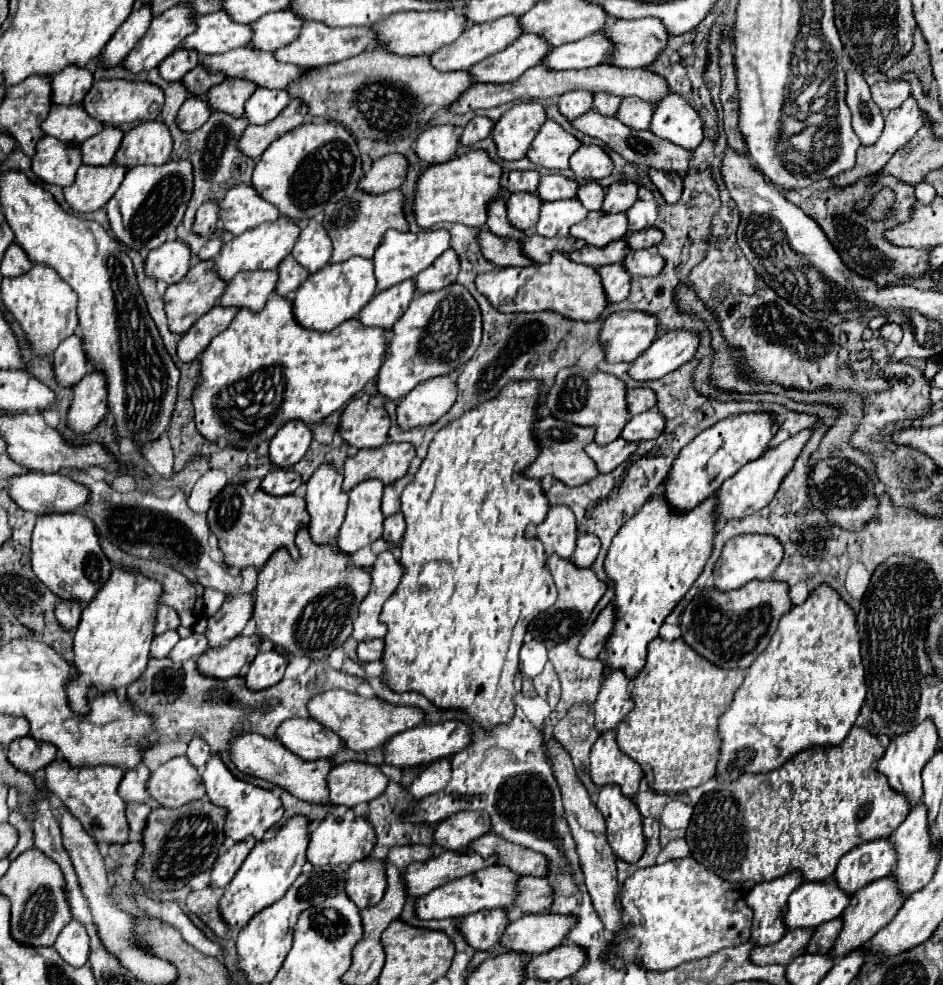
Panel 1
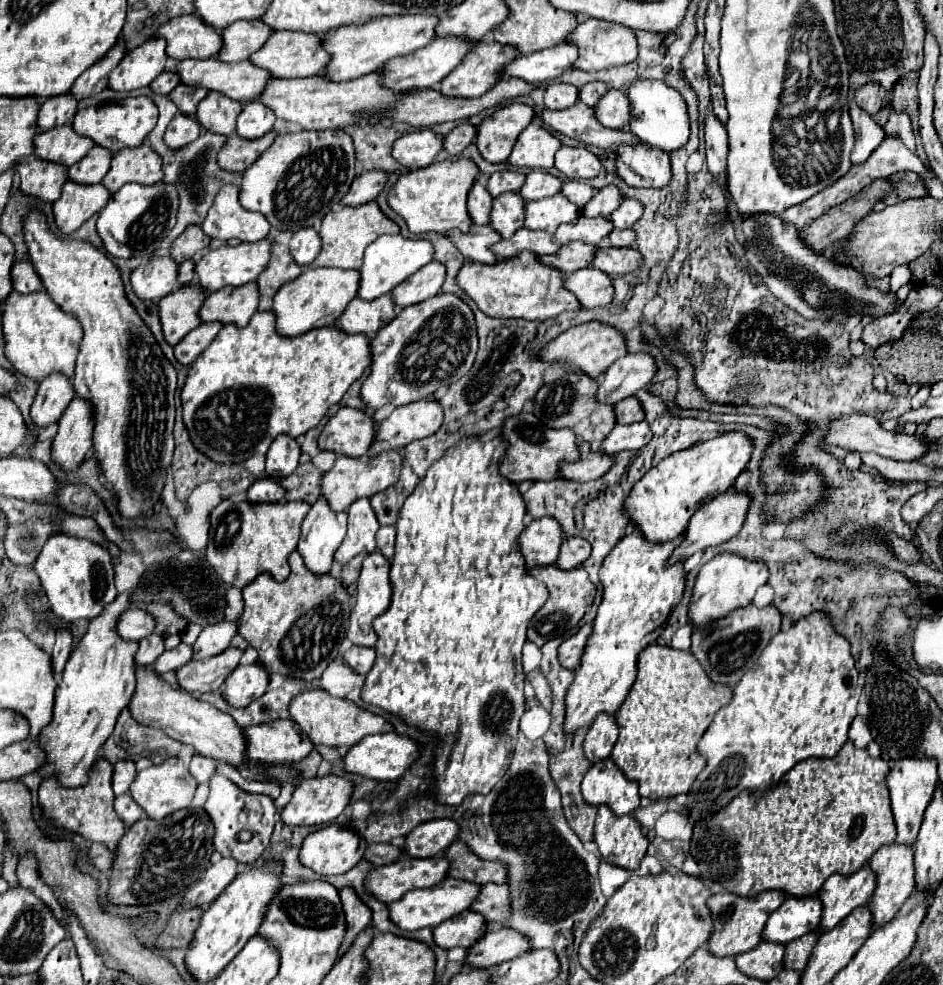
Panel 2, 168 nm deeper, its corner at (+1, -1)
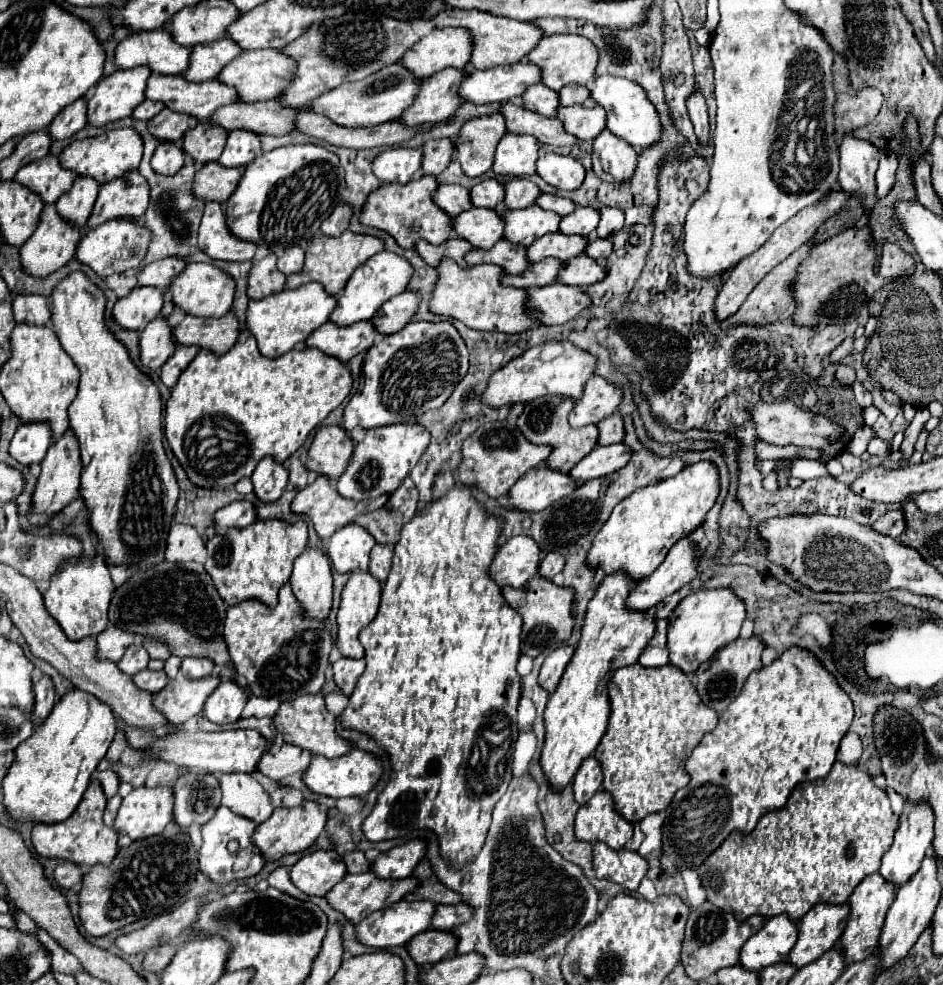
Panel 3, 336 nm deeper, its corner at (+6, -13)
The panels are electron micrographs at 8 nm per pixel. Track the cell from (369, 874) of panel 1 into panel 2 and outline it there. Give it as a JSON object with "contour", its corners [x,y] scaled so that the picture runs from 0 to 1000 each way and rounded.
{"contour":[[[366,899],[359,904],[362,916],[364,916],[364,924],[366,924],[366,932],[368,932],[368,952],[362,960],[362,969],[372,960],[372,956],[376,954],[376,950],[389,942],[393,938],[393,924],[391,920],[385,918],[385,914],[379,910],[379,906],[372,899]]]}

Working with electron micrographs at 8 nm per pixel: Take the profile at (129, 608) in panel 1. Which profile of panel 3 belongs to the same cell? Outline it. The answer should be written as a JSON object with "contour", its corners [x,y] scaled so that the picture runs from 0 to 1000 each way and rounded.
{"contour":[[[76,701],[57,717],[55,725],[36,741],[36,745],[17,759],[17,772],[11,778],[2,794],[2,816],[13,835],[42,835],[42,837],[62,837],[68,835],[85,816],[89,802],[93,800],[95,788],[102,782],[104,774],[110,770],[119,749],[123,745],[123,731],[115,717],[108,717],[100,707]]]}

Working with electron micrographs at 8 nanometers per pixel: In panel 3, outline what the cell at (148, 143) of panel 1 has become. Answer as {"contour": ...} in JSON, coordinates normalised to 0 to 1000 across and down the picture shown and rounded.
{"contour":[[[142,175],[134,177],[134,181],[125,181],[125,185],[117,185],[117,189],[108,189],[100,213],[93,221],[93,231],[102,231],[115,223],[146,223],[157,209],[159,189],[155,183]]]}

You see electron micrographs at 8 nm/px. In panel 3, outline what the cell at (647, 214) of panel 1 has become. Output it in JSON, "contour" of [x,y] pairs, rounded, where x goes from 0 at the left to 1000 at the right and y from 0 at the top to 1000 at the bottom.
{"contour":[[[636,209],[634,215],[636,215],[636,227],[632,231],[634,242],[647,242],[647,238],[651,238],[660,231],[660,225],[662,225],[660,213],[647,211],[647,209]]]}

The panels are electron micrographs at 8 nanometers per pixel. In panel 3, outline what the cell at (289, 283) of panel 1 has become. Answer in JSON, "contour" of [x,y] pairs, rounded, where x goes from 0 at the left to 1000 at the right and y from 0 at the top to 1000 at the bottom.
{"contour":[[[284,258],[278,264],[269,264],[267,272],[263,276],[263,303],[282,303],[286,298],[293,298],[301,294],[303,280],[293,272],[293,260]]]}

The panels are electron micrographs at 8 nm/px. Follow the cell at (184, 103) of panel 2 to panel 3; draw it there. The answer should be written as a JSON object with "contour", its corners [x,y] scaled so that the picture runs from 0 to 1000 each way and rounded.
{"contour":[[[172,112],[168,118],[163,118],[157,124],[157,134],[168,140],[170,144],[189,144],[193,142],[195,134],[206,130],[210,126],[210,122],[201,120],[201,118],[193,118],[193,116],[185,116],[182,112]]]}

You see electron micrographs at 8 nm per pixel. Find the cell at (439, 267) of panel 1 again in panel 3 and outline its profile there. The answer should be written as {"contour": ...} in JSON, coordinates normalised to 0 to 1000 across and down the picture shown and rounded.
{"contour":[[[431,294],[422,301],[414,303],[414,307],[409,307],[409,311],[405,311],[405,315],[401,315],[401,319],[397,319],[397,323],[394,323],[397,333],[405,341],[418,339],[437,325],[441,313],[443,313],[443,298]]]}

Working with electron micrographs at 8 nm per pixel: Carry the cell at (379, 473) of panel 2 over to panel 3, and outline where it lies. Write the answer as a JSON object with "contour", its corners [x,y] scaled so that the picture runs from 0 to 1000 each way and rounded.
{"contour":[[[337,483],[331,491],[327,491],[324,495],[320,495],[314,502],[314,506],[310,508],[310,514],[308,516],[310,516],[312,522],[327,524],[331,528],[331,532],[333,532],[333,538],[335,538],[337,546],[339,548],[348,548],[356,538],[361,538],[367,532],[373,532],[380,522],[401,518],[403,514],[409,512],[409,508],[411,508],[411,504],[401,504],[401,506],[384,508],[384,510],[375,510],[375,508],[369,508],[369,506],[363,506],[363,504],[358,504],[358,499],[354,499],[354,489],[352,487]]]}

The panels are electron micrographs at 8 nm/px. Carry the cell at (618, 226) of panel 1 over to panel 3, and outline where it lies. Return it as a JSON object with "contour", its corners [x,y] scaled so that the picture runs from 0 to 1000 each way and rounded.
{"contour":[[[596,236],[579,238],[579,242],[571,242],[560,254],[558,262],[560,266],[571,266],[575,262],[590,262],[594,266],[600,266],[600,262],[609,262],[619,256],[621,252],[619,240],[600,240]]]}

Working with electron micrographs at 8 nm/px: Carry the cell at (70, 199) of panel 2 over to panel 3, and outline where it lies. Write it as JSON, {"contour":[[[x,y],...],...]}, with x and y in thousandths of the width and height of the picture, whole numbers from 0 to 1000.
{"contour":[[[47,209],[45,217],[42,217],[42,225],[40,231],[36,234],[36,238],[25,246],[25,250],[19,254],[21,256],[21,268],[23,274],[36,282],[49,282],[55,276],[64,274],[68,268],[72,268],[78,258],[81,258],[81,248],[85,244],[85,238],[78,229],[74,229],[74,225],[70,225],[62,215],[59,209]]]}

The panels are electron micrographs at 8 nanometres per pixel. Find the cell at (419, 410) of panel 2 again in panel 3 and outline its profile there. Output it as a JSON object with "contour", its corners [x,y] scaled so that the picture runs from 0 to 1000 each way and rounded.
{"contour":[[[416,430],[405,435],[392,435],[388,439],[388,445],[382,451],[378,451],[371,471],[356,489],[358,502],[378,510],[392,508],[405,502],[414,504],[426,493],[428,485],[443,471],[454,449],[456,441],[452,441],[452,437],[443,430]]]}

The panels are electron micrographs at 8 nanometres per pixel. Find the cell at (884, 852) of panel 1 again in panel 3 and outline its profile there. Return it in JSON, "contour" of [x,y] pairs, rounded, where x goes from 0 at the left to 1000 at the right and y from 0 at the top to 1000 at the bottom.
{"contour":[[[863,920],[846,936],[846,956],[836,969],[836,977],[844,983],[867,975],[876,964],[880,964],[897,940],[899,920]]]}

